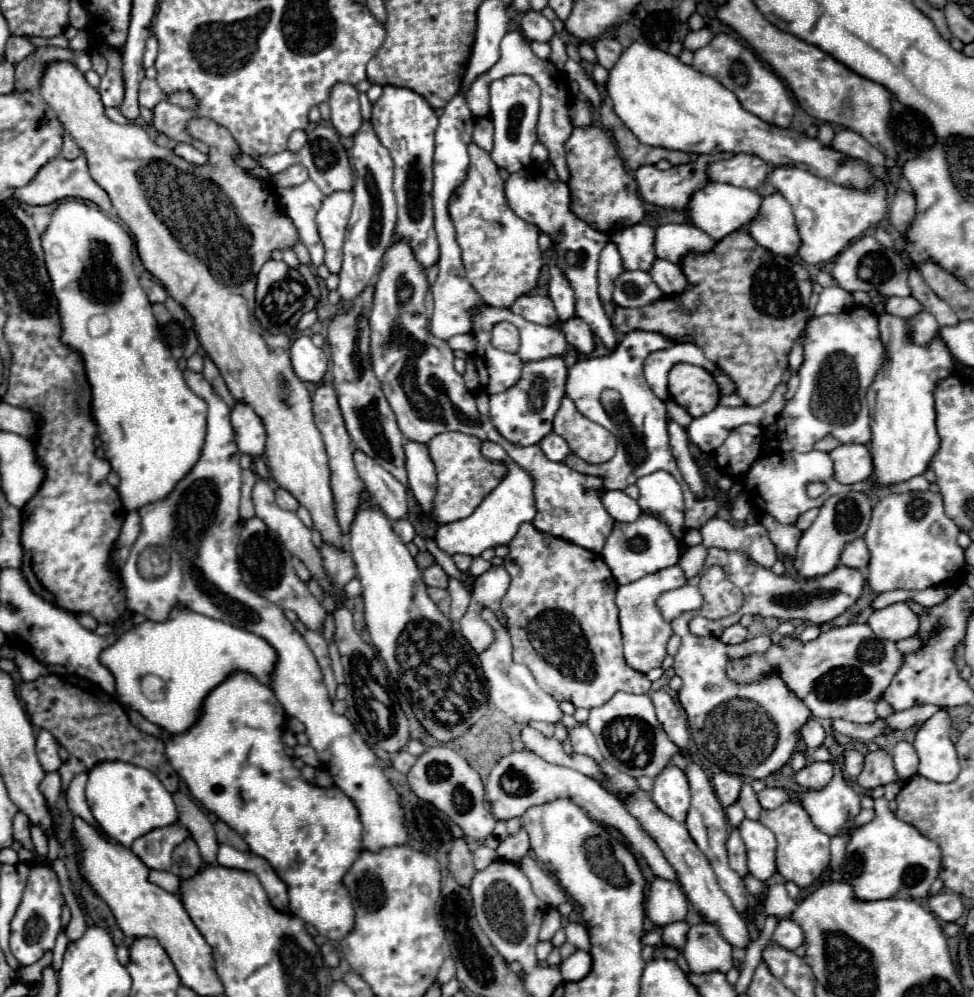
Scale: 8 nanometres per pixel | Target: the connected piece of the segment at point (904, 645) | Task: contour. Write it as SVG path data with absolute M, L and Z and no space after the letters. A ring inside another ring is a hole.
M913 636L913 638L899 640L899 642L897 642L897 648L899 648L903 654L917 652L917 650L921 650L921 646L923 646L923 638L919 638L919 636Z

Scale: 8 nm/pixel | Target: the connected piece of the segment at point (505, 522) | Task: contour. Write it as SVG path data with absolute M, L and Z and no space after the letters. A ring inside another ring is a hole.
M483 442L481 452L489 460L503 462L509 468L509 472L501 480L501 484L477 506L477 510L471 516L467 516L463 520L457 520L457 522L451 522L451 524L441 524L435 530L437 546L443 552L447 552L449 556L453 556L453 554L479 556L487 548L509 544L513 540L513 536L517 534L519 526L523 522L531 522L535 518L535 514L537 514L537 510L535 510L535 496L533 496L535 482L533 482L531 474L527 470L523 470L519 464L515 464L509 458L509 454L495 442Z

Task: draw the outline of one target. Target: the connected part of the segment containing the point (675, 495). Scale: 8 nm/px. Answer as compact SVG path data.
M659 470L659 472L653 472L653 474L643 476L641 480L637 480L637 488L639 488L639 498L637 498L639 508L645 514L651 514L651 516L663 520L665 524L673 526L675 532L677 532L675 536L681 542L685 528L683 528L683 492L681 492L679 482L673 476L669 476L669 472L661 472Z

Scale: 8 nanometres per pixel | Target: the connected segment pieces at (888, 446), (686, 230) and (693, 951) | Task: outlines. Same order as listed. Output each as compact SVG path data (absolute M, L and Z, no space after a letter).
M879 314L879 330L887 350L887 360L868 388L866 398L869 404L877 400L869 442L875 484L887 488L923 474L929 468L931 458L937 454L941 440L935 430L933 390L953 372L955 362L939 338L929 346L913 344L907 336L907 320L903 318Z
M665 224L657 228L655 254L657 258L679 264L687 254L705 254L717 242L697 226L691 224Z
M701 922L691 926L687 934L687 944L683 956L695 974L709 972L729 972L733 968L731 944L725 942L713 924Z

